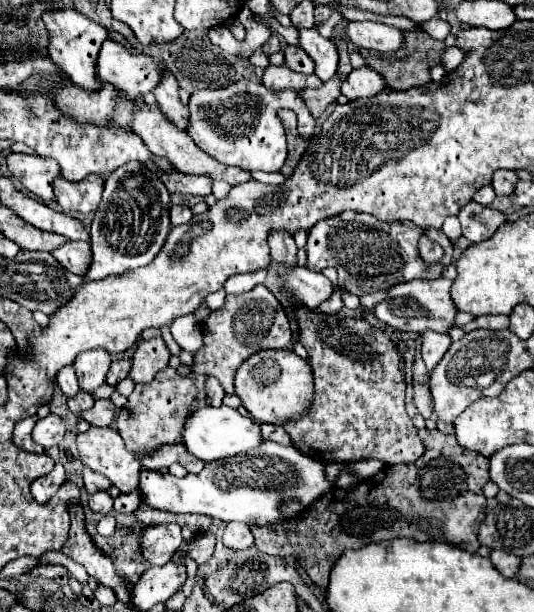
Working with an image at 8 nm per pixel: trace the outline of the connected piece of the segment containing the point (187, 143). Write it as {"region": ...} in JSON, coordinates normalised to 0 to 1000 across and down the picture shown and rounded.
{"region":[[[268,172],[264,178],[253,175],[253,194],[249,194],[249,214],[272,230],[275,243],[294,253],[294,257],[305,257],[313,260],[331,279],[339,283],[354,283],[354,286],[384,286],[384,289],[395,289],[395,292],[414,292],[414,296],[425,296],[429,302],[448,302],[448,299],[459,299],[470,292],[470,283],[448,276],[448,273],[429,273],[414,263],[403,263],[395,260],[395,253],[388,253],[384,247],[376,247],[361,230],[358,224],[346,217],[346,214],[328,214],[328,208],[320,208],[320,201],[313,201],[313,194],[305,194],[305,185],[298,181],[294,172],[279,175],[279,172]]]}

